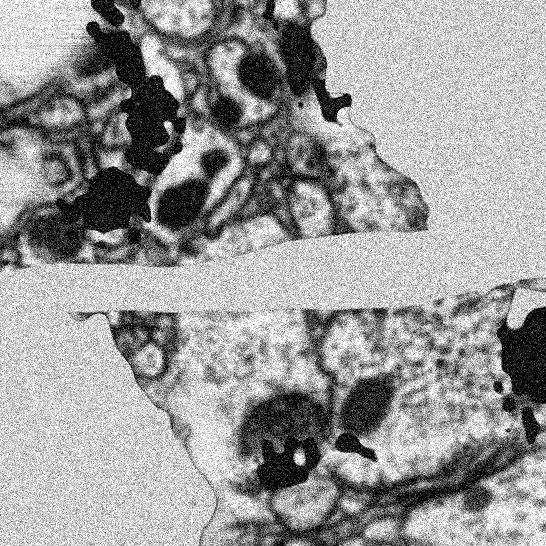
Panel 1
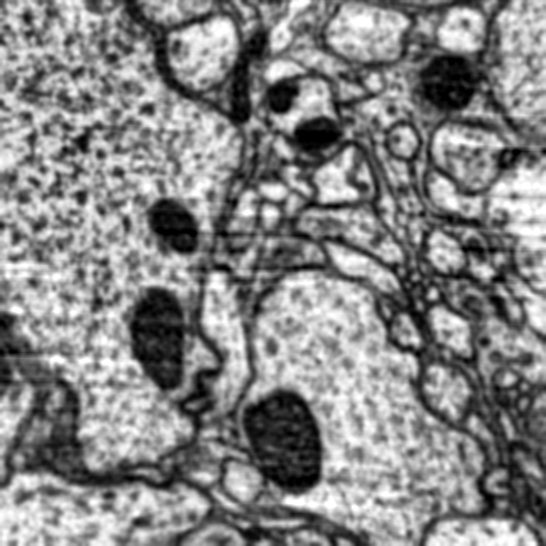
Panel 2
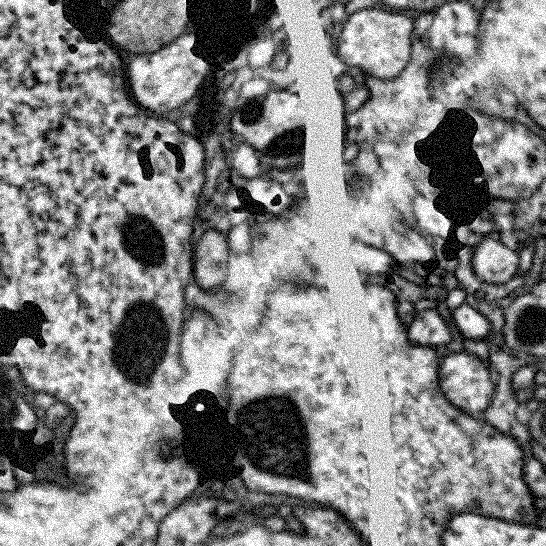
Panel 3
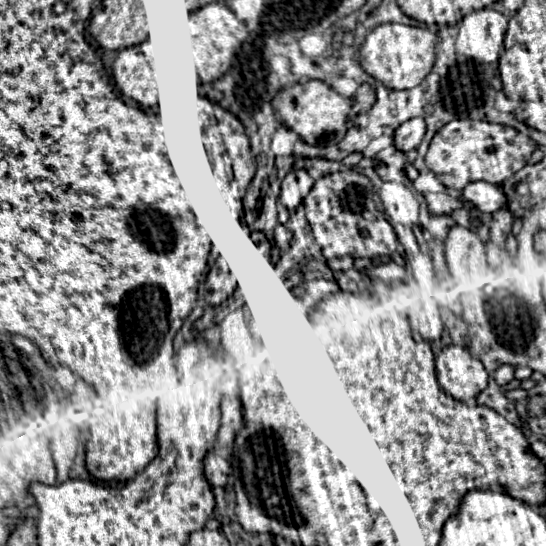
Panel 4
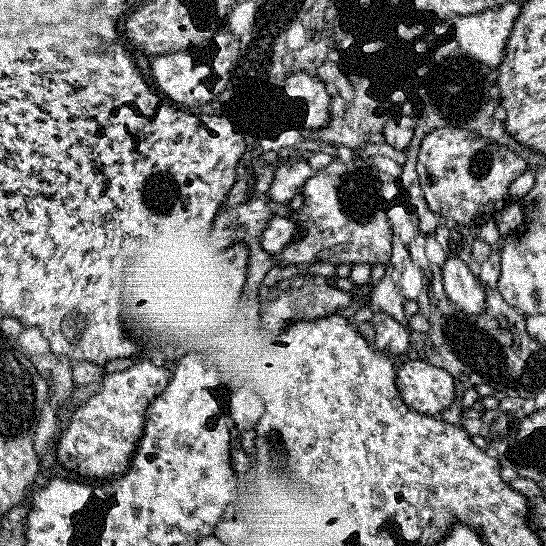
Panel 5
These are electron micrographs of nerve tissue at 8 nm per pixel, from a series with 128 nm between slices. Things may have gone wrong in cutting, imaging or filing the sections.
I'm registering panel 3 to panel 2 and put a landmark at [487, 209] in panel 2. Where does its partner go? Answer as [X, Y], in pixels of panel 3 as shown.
[543, 213]

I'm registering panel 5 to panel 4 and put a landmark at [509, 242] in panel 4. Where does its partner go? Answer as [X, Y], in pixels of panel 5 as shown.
[494, 269]

